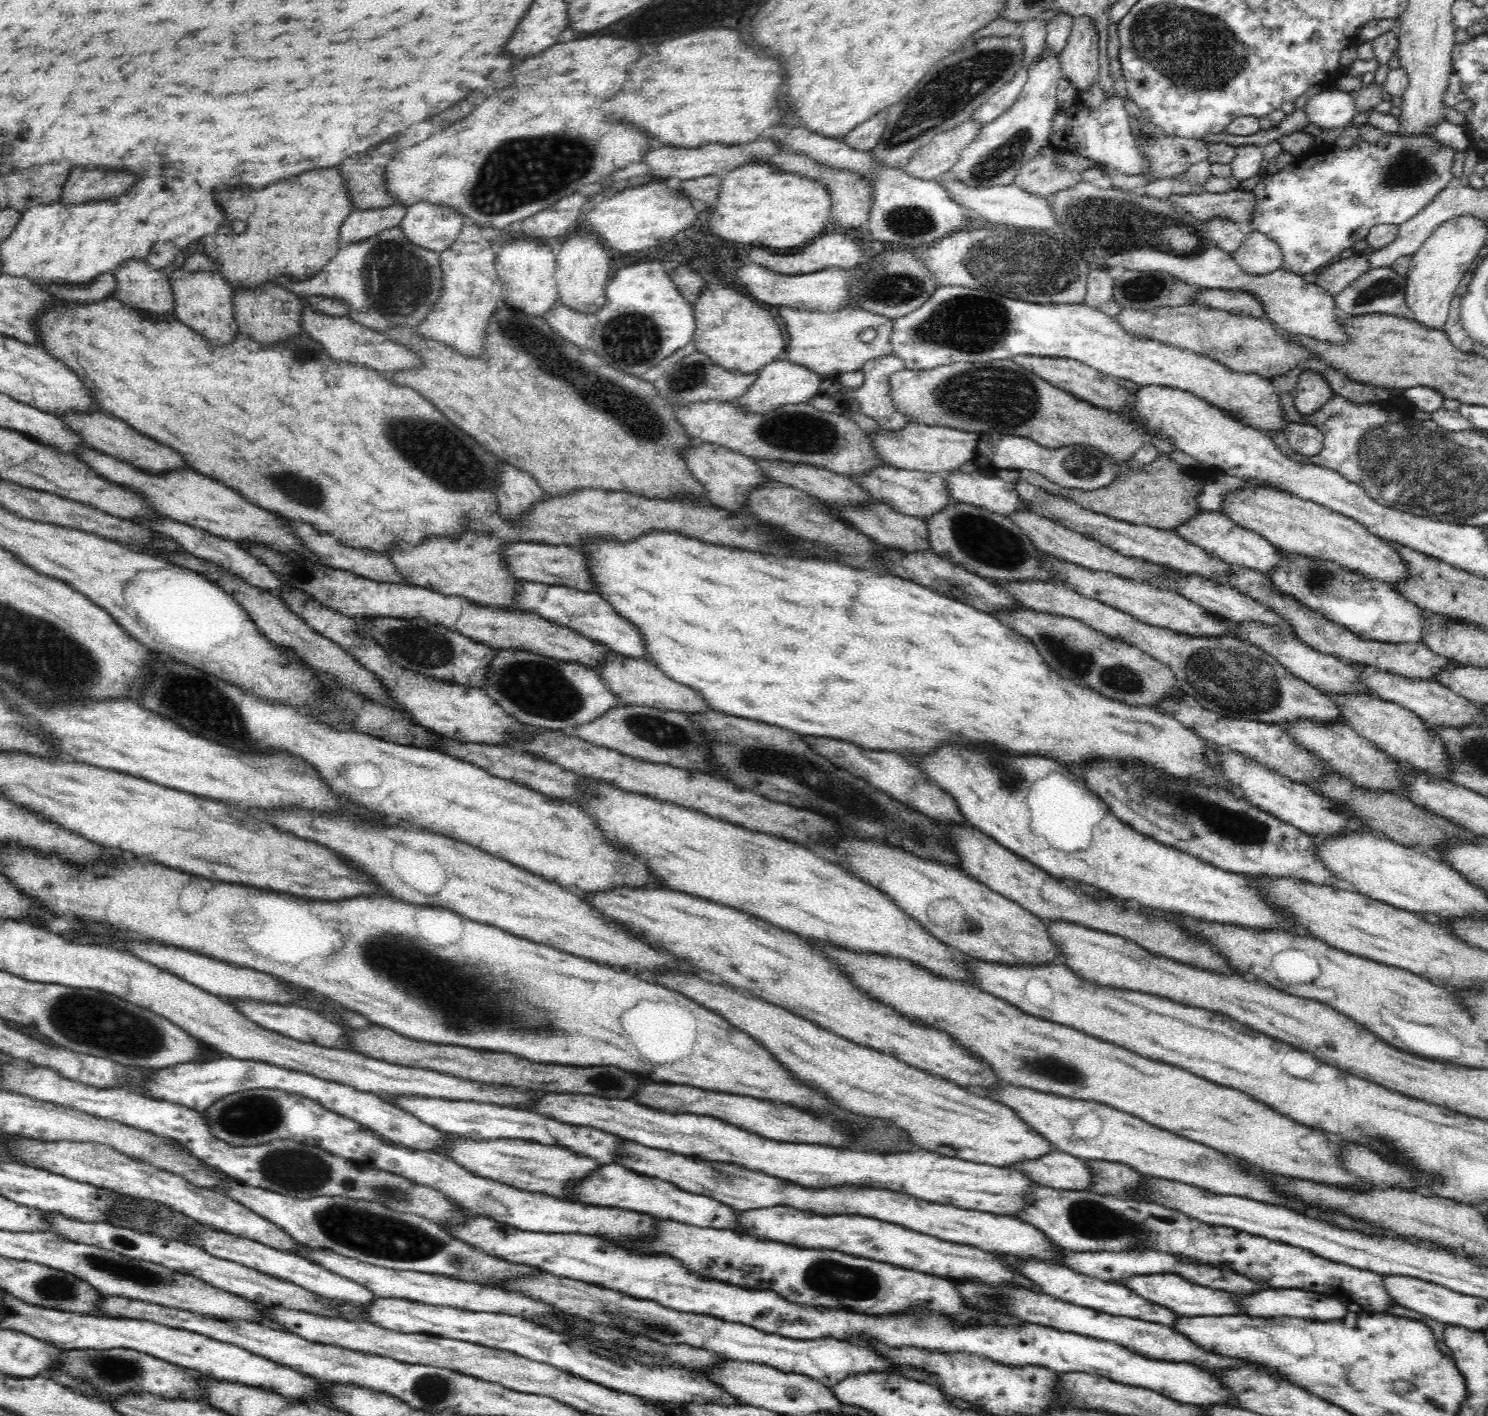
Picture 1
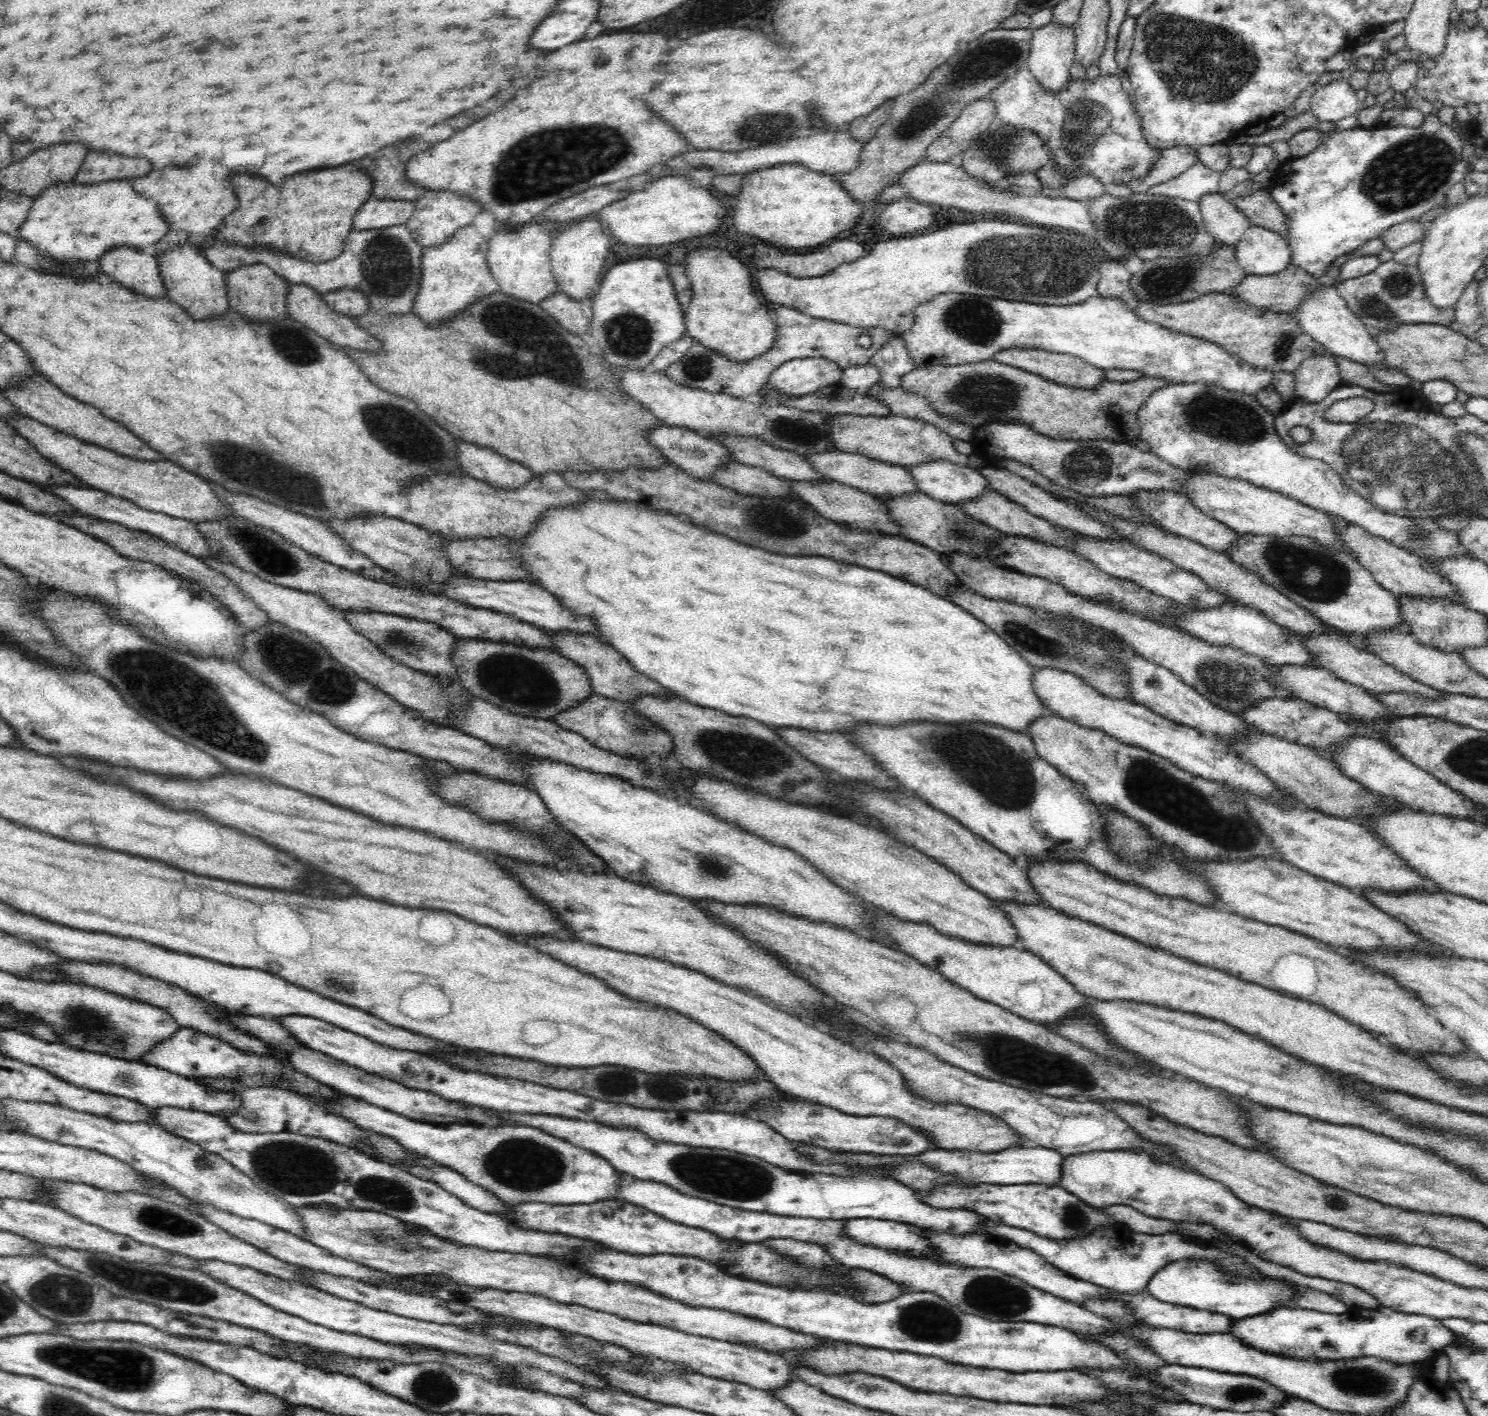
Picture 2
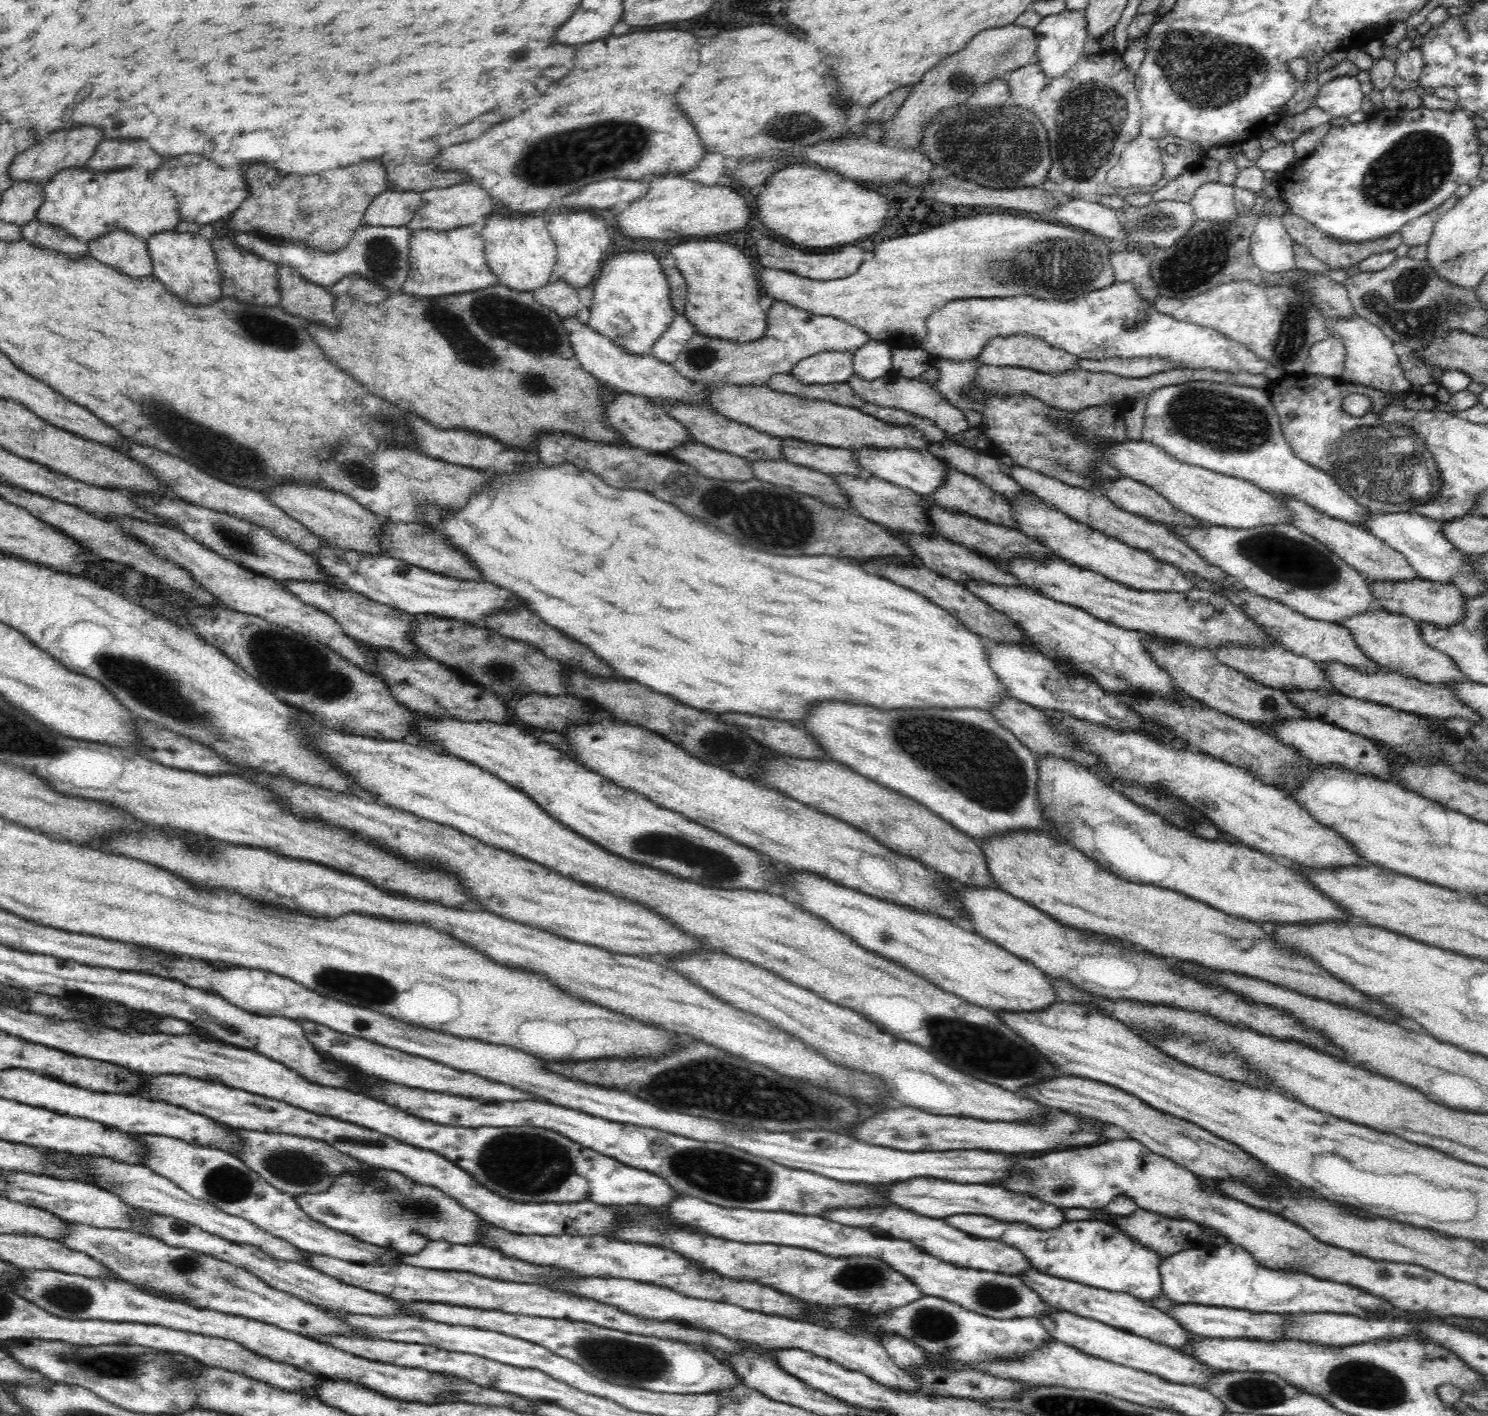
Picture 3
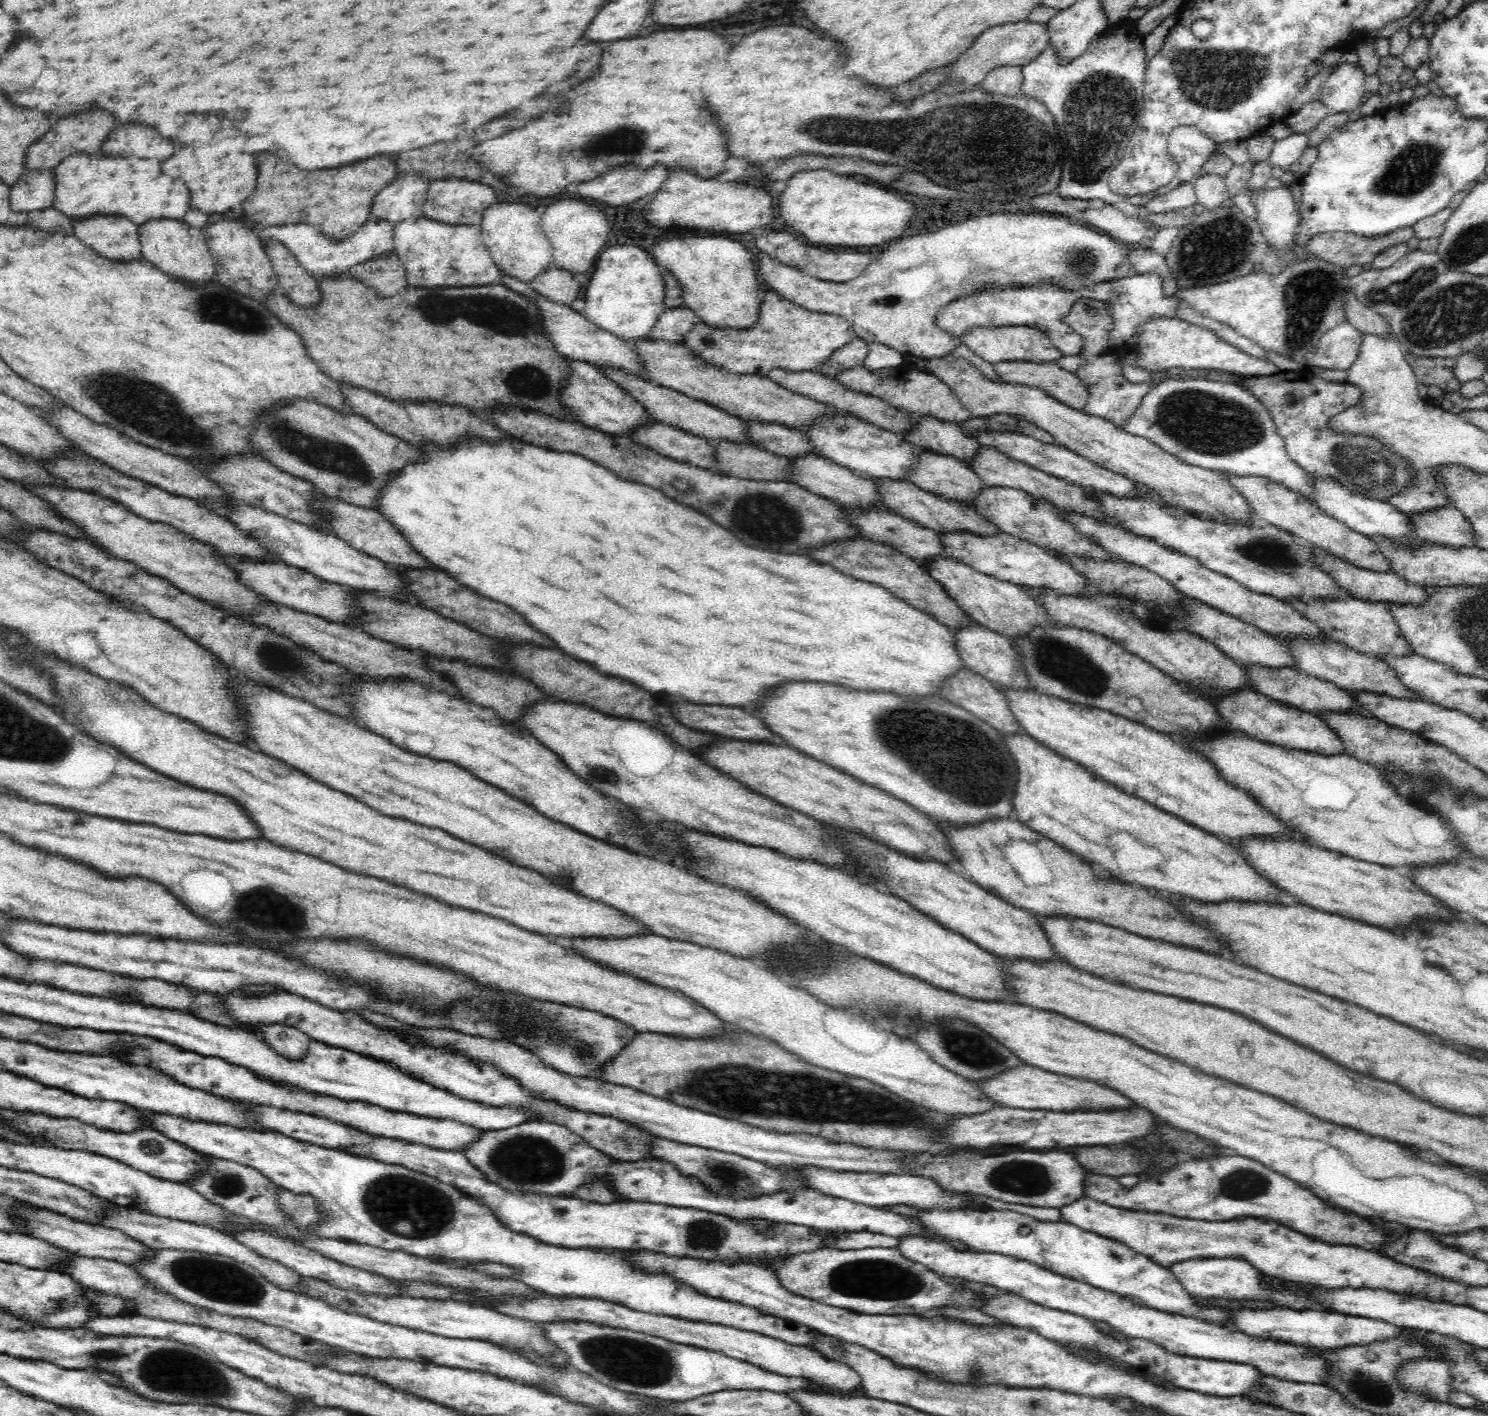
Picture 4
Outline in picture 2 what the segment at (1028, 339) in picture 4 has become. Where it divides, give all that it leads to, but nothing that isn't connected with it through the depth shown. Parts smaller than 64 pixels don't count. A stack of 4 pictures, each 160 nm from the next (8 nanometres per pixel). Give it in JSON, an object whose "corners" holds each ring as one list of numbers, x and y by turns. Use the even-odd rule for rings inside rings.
{"corners":[[1006,348,992,354,992,359,1037,374,1062,386,1096,388,1106,379,1102,369,1072,354,1056,354,1034,348]]}

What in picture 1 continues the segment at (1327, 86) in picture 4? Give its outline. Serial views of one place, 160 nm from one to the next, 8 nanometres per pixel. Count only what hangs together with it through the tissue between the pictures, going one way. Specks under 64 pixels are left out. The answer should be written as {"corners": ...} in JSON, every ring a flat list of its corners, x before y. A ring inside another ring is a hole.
{"corners":[[1327,90,1314,96,1304,109,1311,124,1323,132,1349,124,1356,114,1356,102,1350,93,1342,90]]}

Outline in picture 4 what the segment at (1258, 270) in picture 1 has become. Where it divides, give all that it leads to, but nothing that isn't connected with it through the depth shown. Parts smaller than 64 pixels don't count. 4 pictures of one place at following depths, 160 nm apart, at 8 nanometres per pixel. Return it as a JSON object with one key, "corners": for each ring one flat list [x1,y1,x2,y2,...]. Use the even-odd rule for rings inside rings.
{"corners":[[1290,183,1275,188,1247,188,1256,220,1265,239,1273,248,1285,249,1294,244,1295,234,1301,222,1300,204,1293,198]]}

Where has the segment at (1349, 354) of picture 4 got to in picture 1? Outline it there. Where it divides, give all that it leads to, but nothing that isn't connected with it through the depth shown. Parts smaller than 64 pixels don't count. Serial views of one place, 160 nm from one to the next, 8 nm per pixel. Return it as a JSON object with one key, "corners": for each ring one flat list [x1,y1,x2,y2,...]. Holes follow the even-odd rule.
{"corners":[[1302,370,1298,374,1294,402,1300,414,1312,414,1320,410,1333,395,1330,385,1315,370]]}

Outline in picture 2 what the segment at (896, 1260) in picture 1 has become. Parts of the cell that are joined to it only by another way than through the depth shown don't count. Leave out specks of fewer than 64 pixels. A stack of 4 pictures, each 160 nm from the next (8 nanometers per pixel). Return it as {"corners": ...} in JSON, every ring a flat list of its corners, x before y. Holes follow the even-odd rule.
{"corners":[[854,1218,846,1222,846,1234,864,1246,877,1246,884,1250,902,1250,916,1256,936,1258,928,1240,918,1236,910,1226,900,1222]]}

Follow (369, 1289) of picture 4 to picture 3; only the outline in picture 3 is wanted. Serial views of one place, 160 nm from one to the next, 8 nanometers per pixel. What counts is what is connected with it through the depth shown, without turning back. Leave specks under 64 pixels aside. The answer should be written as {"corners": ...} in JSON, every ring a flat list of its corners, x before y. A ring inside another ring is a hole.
{"corners":[[74,1156,72,1159,78,1159,80,1163,88,1163,92,1171,97,1174,97,1186,101,1189,110,1191,119,1196,124,1202,127,1202,135,1208,144,1209,151,1213,162,1216,172,1217,182,1220,190,1225,198,1227,212,1235,216,1235,228,1242,238,1244,250,1244,258,1247,262,1253,270,1255,274,1259,284,1262,296,1262,298,1264,312,1266,309,1264,309,1253,296,1248,283,1238,278,1238,273,1234,262,1230,259,1226,239,1216,232,1216,213,1204,198,1200,192,1195,182,1190,177,1184,170,1182,169,1178,164,1178,160,1174,143,1166,131,1166,122,1162,115,1162,110,1158,99,1158,98,1156]]}

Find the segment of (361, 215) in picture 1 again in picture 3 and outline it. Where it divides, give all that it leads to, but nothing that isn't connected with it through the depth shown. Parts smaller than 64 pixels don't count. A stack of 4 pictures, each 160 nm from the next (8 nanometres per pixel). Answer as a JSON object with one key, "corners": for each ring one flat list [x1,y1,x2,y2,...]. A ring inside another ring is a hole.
{"corners":[[412,191,382,192,366,209,363,224,370,226,408,227,422,204,421,194]]}

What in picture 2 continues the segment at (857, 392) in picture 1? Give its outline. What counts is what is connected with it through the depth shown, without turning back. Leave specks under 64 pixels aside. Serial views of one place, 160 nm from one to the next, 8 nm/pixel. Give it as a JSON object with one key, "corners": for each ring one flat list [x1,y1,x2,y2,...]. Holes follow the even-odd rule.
{"corners":[[893,337,880,347,880,350,870,357,869,362,879,368,879,384,890,388,901,386,901,376,916,368,906,342,899,337]]}

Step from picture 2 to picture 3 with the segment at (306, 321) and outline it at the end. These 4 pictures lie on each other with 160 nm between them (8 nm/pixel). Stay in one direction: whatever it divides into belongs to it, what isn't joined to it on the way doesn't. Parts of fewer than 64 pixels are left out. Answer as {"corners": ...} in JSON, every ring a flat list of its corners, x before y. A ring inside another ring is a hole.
{"corners":[[276,264,276,274,281,294,278,303,288,314,322,322,332,330,338,326,332,313,333,295,327,288,302,278,291,266]]}

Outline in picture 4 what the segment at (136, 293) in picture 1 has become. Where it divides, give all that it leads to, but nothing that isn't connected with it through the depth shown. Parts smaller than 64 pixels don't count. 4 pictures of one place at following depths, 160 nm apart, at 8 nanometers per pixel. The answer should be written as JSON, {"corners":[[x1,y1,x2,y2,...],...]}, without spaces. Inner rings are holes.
{"corners":[[97,213,88,218,70,218,70,223,72,223,72,233,78,237,78,240,88,244,92,250,110,260,130,262,142,257,138,238,139,226,125,216]]}

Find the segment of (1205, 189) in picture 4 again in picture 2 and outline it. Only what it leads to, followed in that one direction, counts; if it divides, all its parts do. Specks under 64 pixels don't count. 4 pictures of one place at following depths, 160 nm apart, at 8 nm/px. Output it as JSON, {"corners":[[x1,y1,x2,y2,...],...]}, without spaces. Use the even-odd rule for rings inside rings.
{"corners":[[1211,192,1202,196,1198,204,1204,226,1208,234,1215,238,1215,242,1237,244,1242,234,1253,225,1226,193]]}

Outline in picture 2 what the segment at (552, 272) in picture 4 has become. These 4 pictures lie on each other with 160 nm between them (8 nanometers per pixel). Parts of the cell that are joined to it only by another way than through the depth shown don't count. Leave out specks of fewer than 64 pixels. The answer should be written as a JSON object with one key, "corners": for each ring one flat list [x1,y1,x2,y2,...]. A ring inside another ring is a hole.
{"corners":[[554,292,552,296,540,300,539,305,550,316,556,318,560,326,568,330,568,333,578,337,587,337,588,318,584,316,578,301,570,298,565,292]]}

